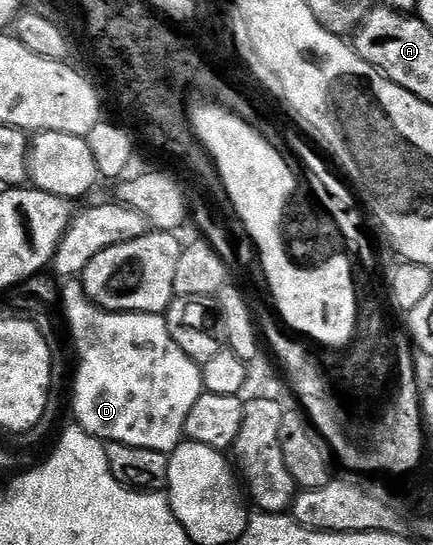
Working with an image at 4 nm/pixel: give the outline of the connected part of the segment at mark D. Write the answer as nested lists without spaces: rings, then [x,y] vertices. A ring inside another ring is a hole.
[[[67,280],[61,286],[61,310],[67,313],[67,326],[71,329],[71,338],[75,341],[75,350],[79,353],[79,371],[75,374],[75,418],[80,430],[87,434],[92,434],[94,438],[102,440],[104,443],[120,442],[129,444],[133,448],[153,448],[153,452],[161,452],[170,455],[172,450],[177,449],[180,442],[184,441],[183,429],[185,420],[189,417],[193,404],[205,392],[203,388],[203,372],[200,363],[193,361],[185,352],[181,352],[181,347],[173,336],[169,336],[167,319],[163,314],[115,314],[111,310],[103,310],[95,303],[89,301],[83,292],[82,281]]]

